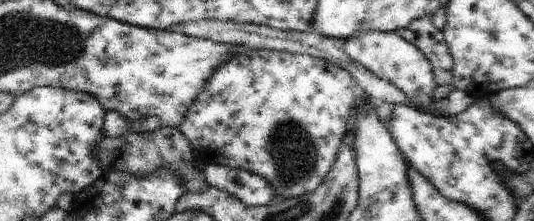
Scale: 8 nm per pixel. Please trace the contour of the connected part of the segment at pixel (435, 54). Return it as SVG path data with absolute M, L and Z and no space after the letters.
M431 16L411 21L406 29L396 33L415 45L430 61L436 86L450 84L453 77L453 60L446 45L443 31L436 29Z

